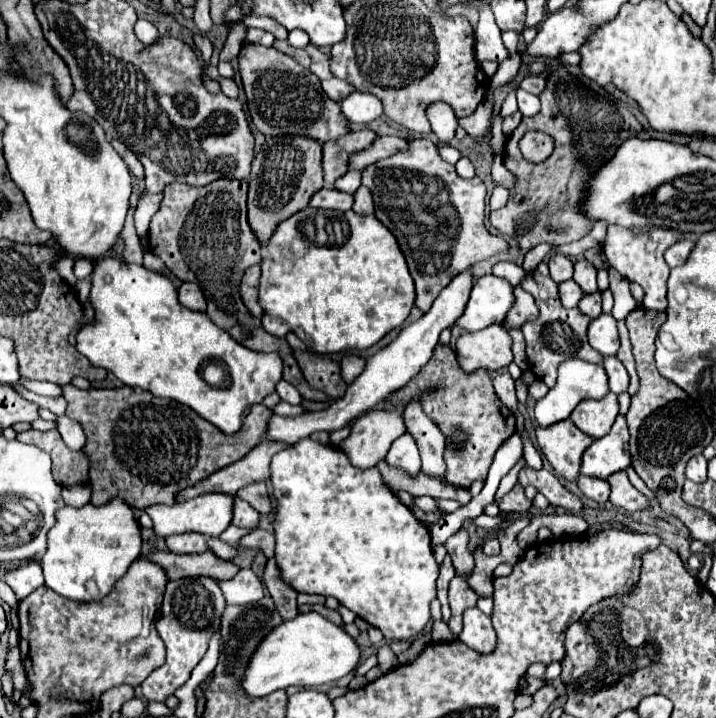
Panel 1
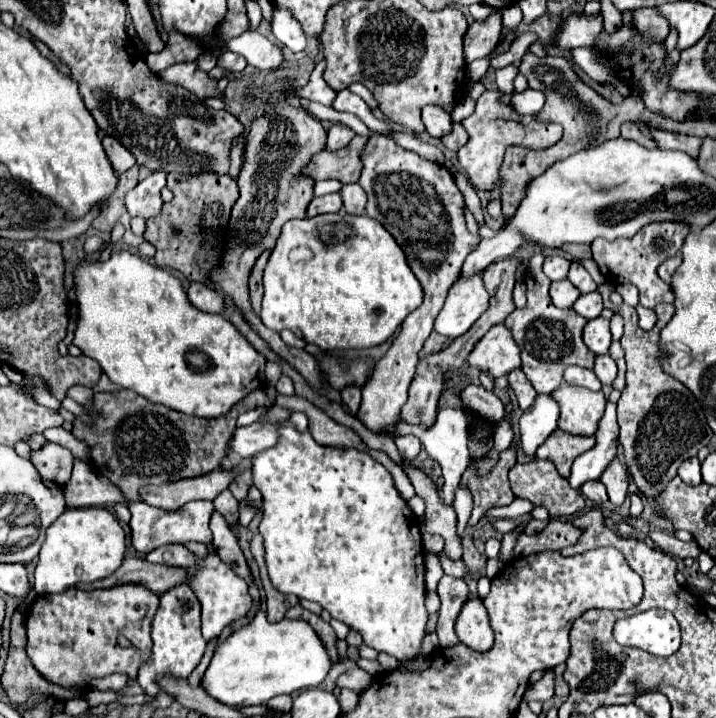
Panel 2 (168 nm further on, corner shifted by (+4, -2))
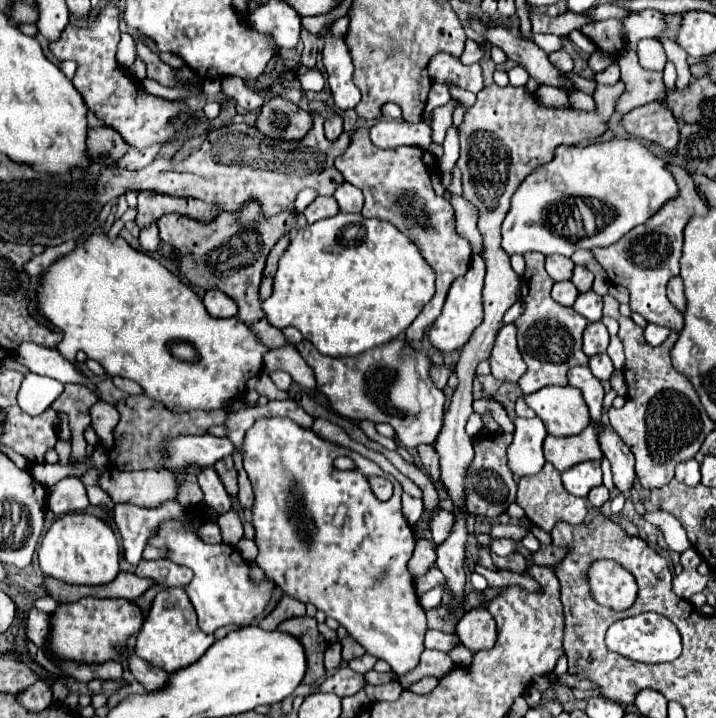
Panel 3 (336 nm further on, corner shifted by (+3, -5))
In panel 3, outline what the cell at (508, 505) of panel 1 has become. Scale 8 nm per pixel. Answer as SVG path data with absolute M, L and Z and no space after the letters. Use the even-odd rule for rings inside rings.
M484 433L474 443L474 459L466 473L466 511L472 515L484 515L484 517L498 517L506 511L510 503L516 501L516 481L510 475L508 463L506 463L506 447L510 443L512 435L504 433Z

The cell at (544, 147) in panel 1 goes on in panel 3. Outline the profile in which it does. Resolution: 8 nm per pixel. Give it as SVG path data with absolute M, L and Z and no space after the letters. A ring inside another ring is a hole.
M622 83L616 85L596 85L594 89L594 111L580 111L580 109L554 109L544 107L538 99L526 91L526 87L498 87L490 85L484 87L476 95L476 103L466 111L462 125L458 127L460 137L460 159L458 167L462 171L462 197L470 201L478 209L478 231L484 239L484 261L486 261L486 283L484 283L484 321L470 337L470 343L462 349L460 361L456 365L456 375L460 379L458 389L454 391L452 403L444 417L444 427L436 439L442 479L448 487L452 503L456 507L456 523L452 535L436 549L436 565L444 573L446 589L450 591L448 611L454 613L464 603L464 545L468 539L468 529L464 521L464 499L462 499L462 479L466 475L466 467L474 455L470 437L464 431L464 425L472 413L472 379L476 375L476 365L482 359L490 357L494 339L498 329L502 329L504 313L520 299L520 277L510 267L510 257L500 245L500 225L510 207L510 195L514 195L518 181L528 175L534 167L548 163L552 159L554 147L558 143L570 145L588 145L600 139L608 131L608 119L614 113L614 103L622 93ZM556 115L556 117L552 117ZM466 181L466 183L464 183Z

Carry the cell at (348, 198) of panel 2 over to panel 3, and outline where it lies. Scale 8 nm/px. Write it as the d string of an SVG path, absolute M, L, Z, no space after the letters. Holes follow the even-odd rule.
M342 183L336 191L334 191L334 199L340 205L340 211L344 213L360 213L364 199L362 199L362 191L358 191L354 185L350 183Z

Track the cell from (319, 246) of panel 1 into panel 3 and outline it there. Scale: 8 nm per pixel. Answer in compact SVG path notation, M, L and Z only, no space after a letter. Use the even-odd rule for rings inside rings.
M338 213L330 219L306 225L292 237L274 277L274 293L262 307L274 327L296 327L322 355L356 357L402 335L432 295L434 269L426 263L418 245L398 227L390 221L366 219L360 213Z

